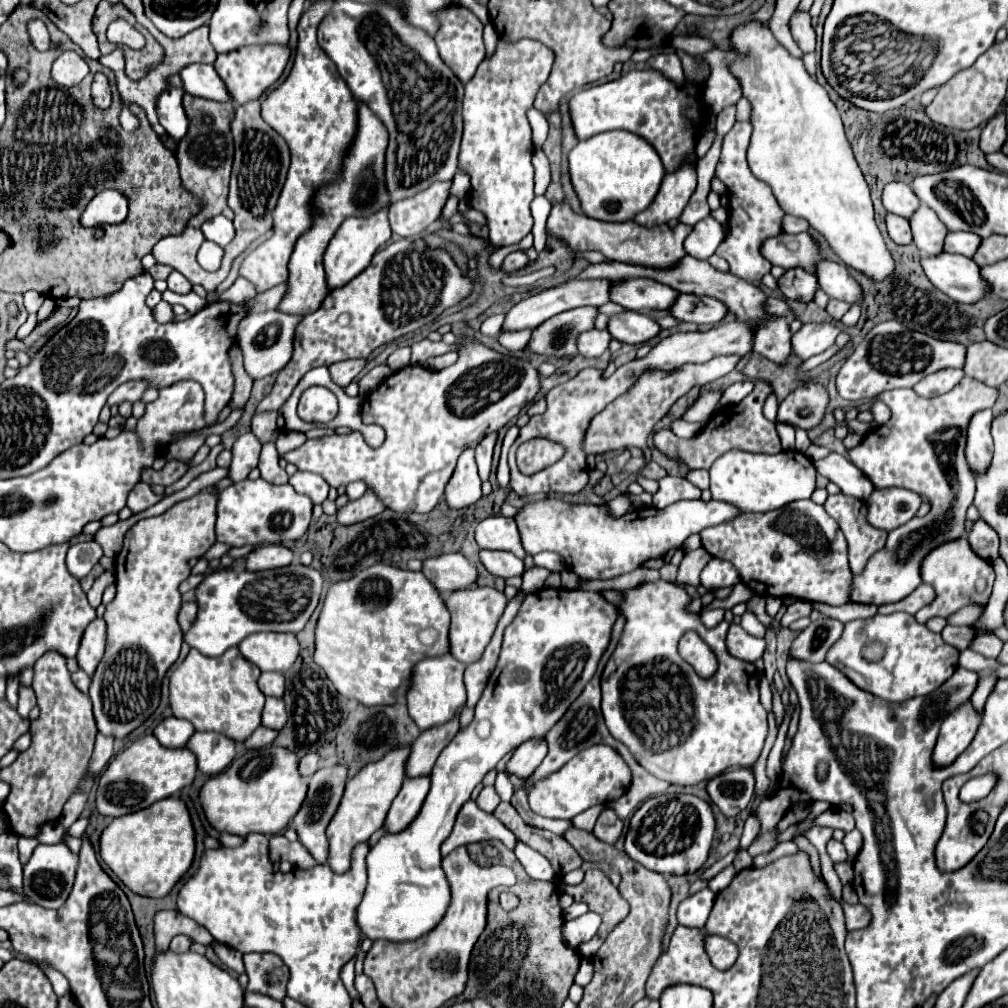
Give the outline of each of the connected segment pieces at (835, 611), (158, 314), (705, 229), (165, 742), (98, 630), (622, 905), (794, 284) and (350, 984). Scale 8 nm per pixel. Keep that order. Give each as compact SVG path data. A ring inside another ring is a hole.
M814 604L816 610L820 610L822 614L826 616L832 616L832 618L838 618L840 622L850 622L850 620L856 620L856 618L872 618L878 608L872 606L872 604L844 604L844 606L824 606L824 604Z
M158 302L158 306L152 312L154 312L154 320L158 320L160 324L166 324L166 322L170 322L174 318L172 306L168 302Z
M706 216L692 228L684 242L684 248L690 256L698 260L708 260L720 246L720 240L724 240L724 228L714 216Z
M164 718L156 728L154 728L154 736L158 738L158 742L166 748L182 748L186 746L188 738L194 734L194 726L188 720L180 720L180 718Z
M96 618L84 630L84 640L80 640L80 648L76 654L78 666L88 676L94 674L94 670L104 654L104 646L106 646L106 622L102 618Z
M588 868L584 880L576 886L568 886L566 892L574 900L586 902L590 912L596 912L602 918L598 934L590 942L578 946L578 952L584 958L590 958L596 954L596 948L602 946L614 926L628 916L628 902L620 896L618 888L608 880L608 876L598 868Z
M792 268L792 270L786 270L784 276L778 278L778 288L788 300L810 302L818 284L816 284L814 274L806 272L804 268Z
M354 958L350 960L350 964L346 964L344 966L344 970L340 972L340 978L342 978L342 984L346 986L346 990L348 990L348 994L352 996L352 998L358 998L358 994L356 994L356 990L354 990Z

